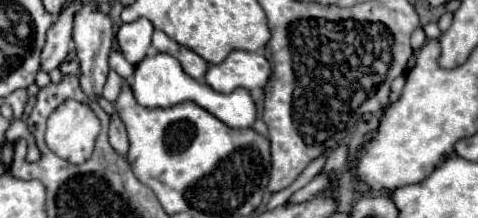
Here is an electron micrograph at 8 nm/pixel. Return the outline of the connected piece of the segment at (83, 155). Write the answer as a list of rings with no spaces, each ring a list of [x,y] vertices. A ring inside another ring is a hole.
[[[68,99],[47,120],[47,145],[69,163],[85,163],[93,153],[100,126],[99,119],[87,104]]]

